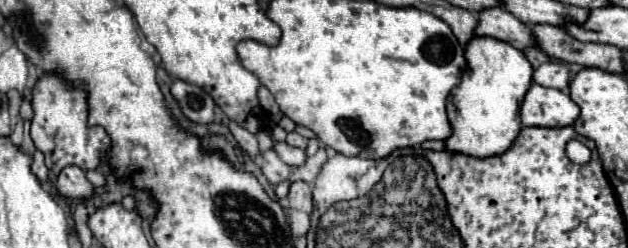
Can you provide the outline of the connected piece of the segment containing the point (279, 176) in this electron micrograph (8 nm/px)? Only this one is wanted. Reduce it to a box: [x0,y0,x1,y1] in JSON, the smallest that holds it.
[259,149,291,185]

